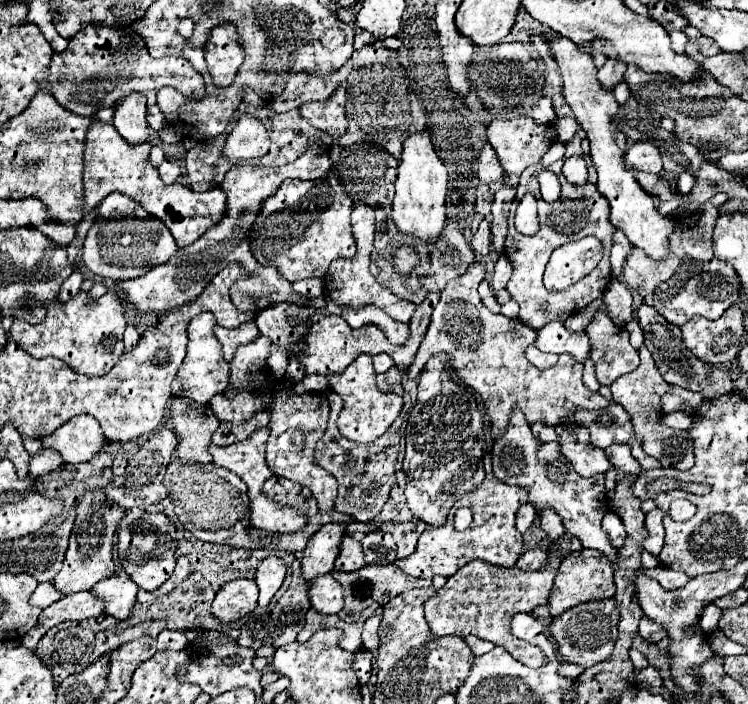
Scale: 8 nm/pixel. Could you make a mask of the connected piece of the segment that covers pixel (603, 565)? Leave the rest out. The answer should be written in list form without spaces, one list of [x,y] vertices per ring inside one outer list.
[[[582,548],[582,550],[572,552],[570,556],[566,556],[562,560],[562,564],[558,568],[558,574],[554,578],[554,588],[550,592],[548,604],[532,610],[532,614],[536,618],[554,618],[554,616],[560,616],[562,612],[570,610],[572,606],[578,606],[578,604],[584,604],[584,602],[590,602],[590,600],[612,598],[614,592],[616,592],[614,570],[608,564],[608,560],[602,556],[602,552]]]

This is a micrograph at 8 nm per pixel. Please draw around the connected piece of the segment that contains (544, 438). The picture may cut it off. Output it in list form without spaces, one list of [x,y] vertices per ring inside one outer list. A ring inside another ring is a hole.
[[[534,424],[532,426],[532,434],[540,440],[540,442],[552,442],[558,438],[556,428],[548,428],[546,424]]]

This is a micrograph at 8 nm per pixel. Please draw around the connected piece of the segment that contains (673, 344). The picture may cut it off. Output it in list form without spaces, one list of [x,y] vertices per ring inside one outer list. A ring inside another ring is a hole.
[[[640,304],[638,306],[638,322],[644,330],[644,338],[646,338],[646,348],[652,352],[652,358],[656,360],[656,366],[662,374],[662,378],[674,386],[682,386],[686,390],[694,390],[700,392],[706,398],[716,398],[722,396],[724,392],[732,392],[732,378],[728,372],[720,370],[718,366],[706,364],[702,360],[698,360],[696,356],[692,356],[684,344],[682,344],[682,336],[680,336],[680,328],[674,324],[668,324],[652,306],[648,304]]]

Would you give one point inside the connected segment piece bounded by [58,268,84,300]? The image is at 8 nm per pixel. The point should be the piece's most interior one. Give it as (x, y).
(72, 285)

